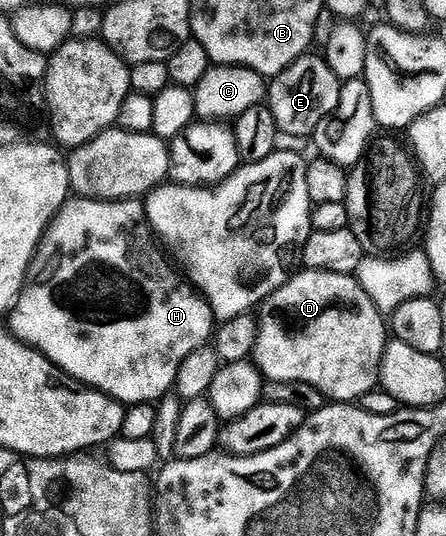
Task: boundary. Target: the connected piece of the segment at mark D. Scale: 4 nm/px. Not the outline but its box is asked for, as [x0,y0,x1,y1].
[254,269,390,403]

